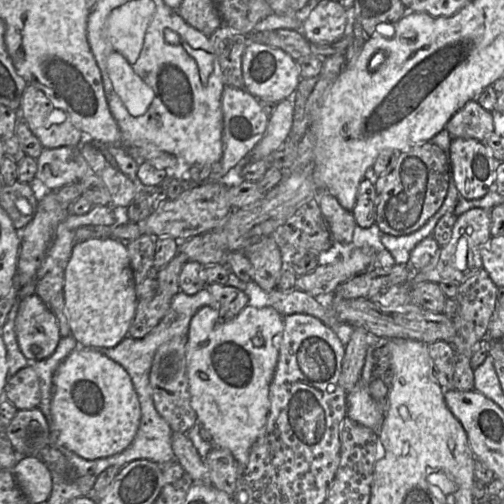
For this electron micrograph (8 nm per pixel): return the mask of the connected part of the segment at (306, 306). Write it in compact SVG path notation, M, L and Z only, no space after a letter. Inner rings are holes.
M274 289L268 293L268 306L273 307L283 317L302 313L320 319L337 334L344 346L350 339L352 326L339 322L330 310L302 290Z

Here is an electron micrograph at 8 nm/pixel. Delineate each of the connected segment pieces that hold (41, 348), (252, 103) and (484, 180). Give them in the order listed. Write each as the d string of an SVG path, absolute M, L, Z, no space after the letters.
M36 294L20 302L15 331L19 348L29 362L51 356L60 340L55 315Z
M225 86L222 92L223 154L220 162L213 164L213 172L206 182L229 182L228 172L244 157L252 153L262 139L268 124L268 117L259 105L258 99L246 89Z
M452 139L448 159L453 182L464 199L480 199L494 187L497 161L483 142Z

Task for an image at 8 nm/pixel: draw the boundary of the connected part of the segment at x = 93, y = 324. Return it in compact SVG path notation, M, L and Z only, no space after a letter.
M113 237L76 242L64 270L67 321L80 347L113 348L128 336L137 305L134 275L126 243Z

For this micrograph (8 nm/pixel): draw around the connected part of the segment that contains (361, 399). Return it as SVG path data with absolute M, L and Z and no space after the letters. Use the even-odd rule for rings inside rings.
M361 377L355 387L346 396L347 417L358 424L372 429L378 436L383 424L383 415L378 404L372 399L368 385L361 383Z

